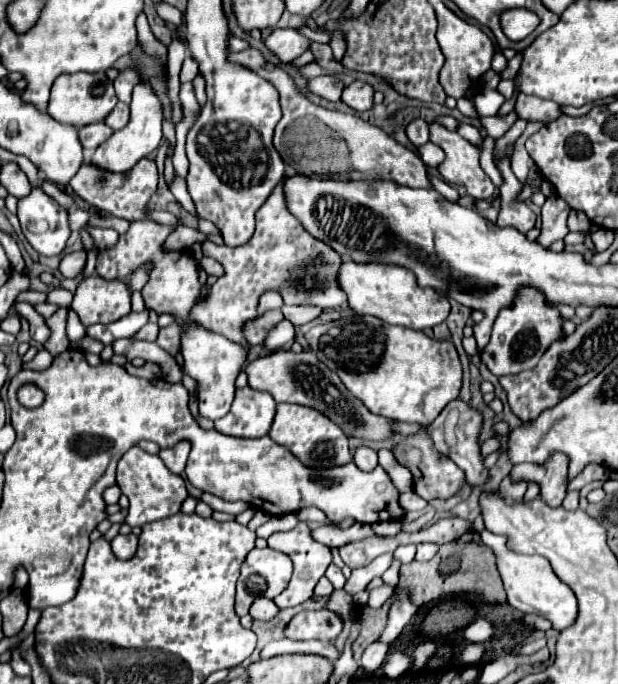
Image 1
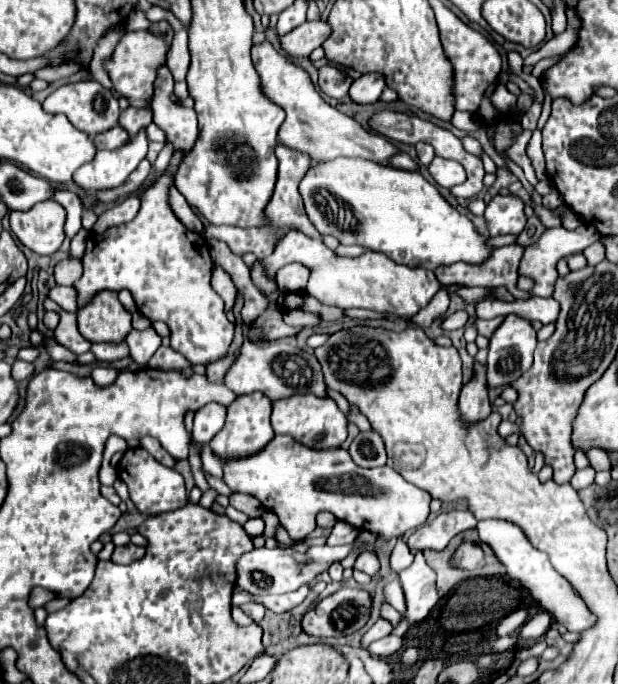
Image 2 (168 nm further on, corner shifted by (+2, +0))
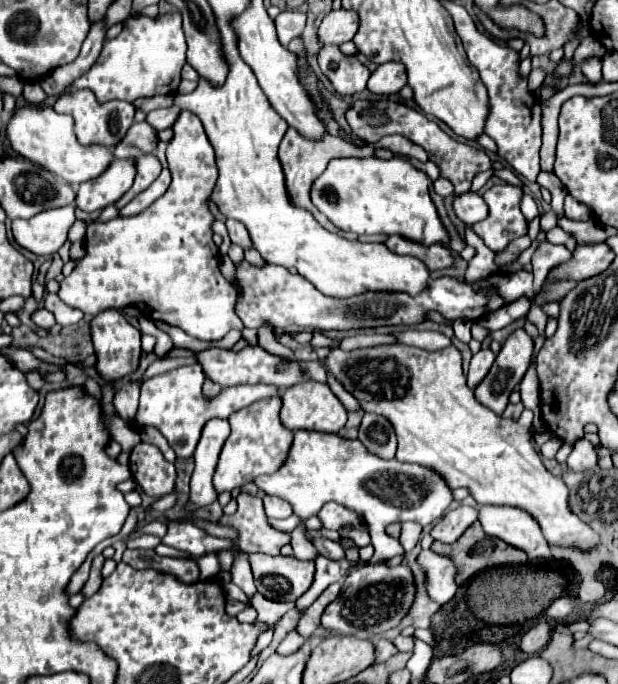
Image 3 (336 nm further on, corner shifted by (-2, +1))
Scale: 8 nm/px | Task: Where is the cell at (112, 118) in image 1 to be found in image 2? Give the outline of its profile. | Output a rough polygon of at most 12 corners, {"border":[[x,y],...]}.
{"border":[[127,108],[121,112],[119,126],[131,136],[153,122],[147,108]]}

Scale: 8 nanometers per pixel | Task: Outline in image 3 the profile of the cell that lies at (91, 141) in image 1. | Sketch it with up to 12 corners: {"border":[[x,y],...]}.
{"border":[[133,123],[113,155],[139,157],[157,145],[157,131]]}

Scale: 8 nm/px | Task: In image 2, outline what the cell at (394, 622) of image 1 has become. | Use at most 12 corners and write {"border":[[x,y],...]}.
{"border":[[417,552],[399,578],[403,618],[421,622],[441,600],[435,572]]}

